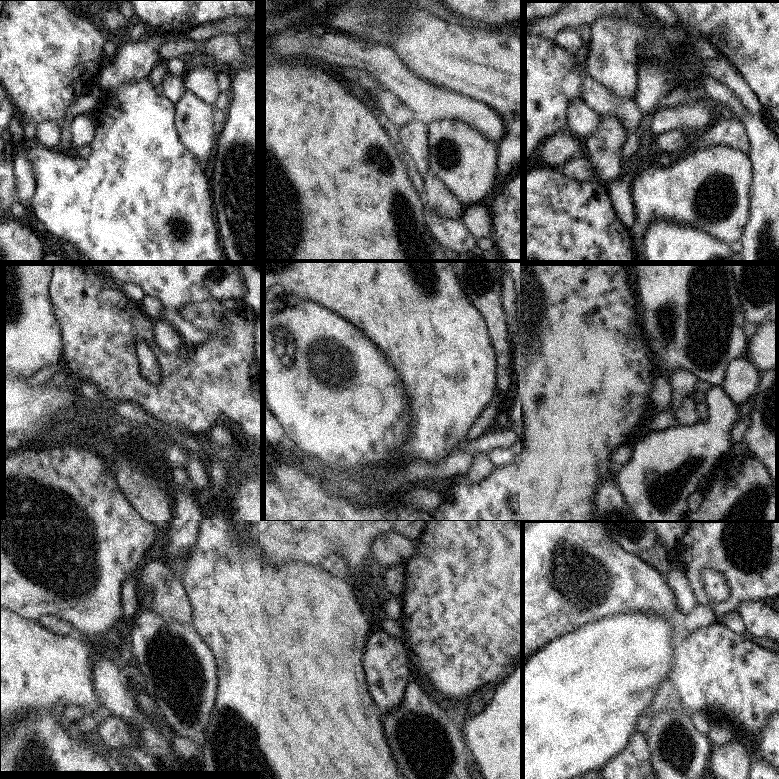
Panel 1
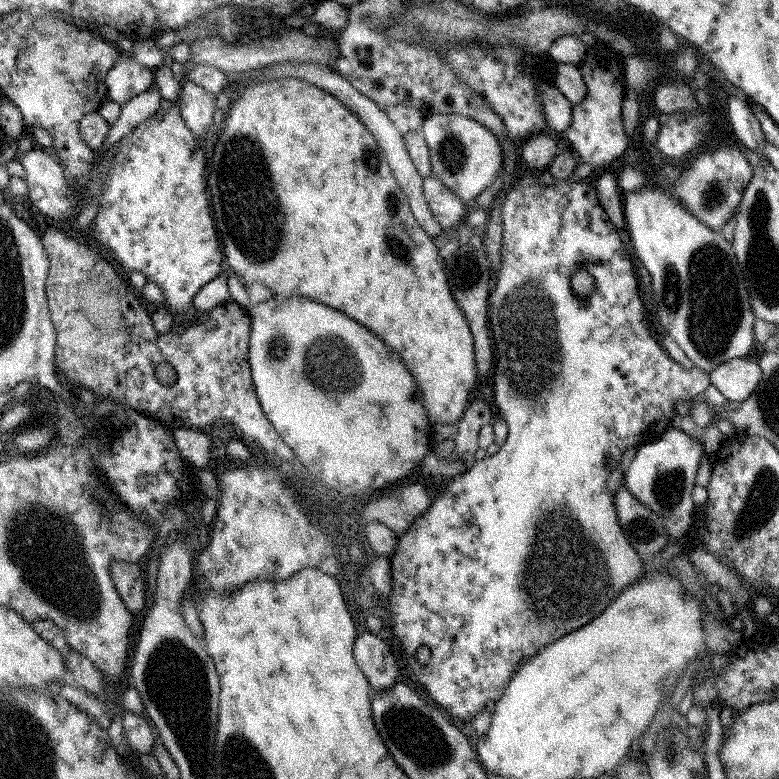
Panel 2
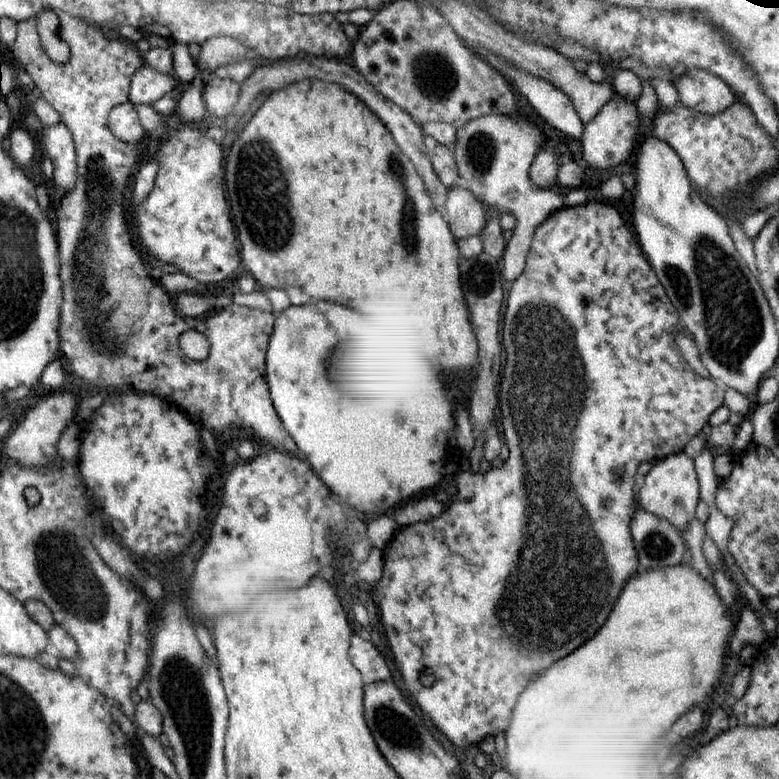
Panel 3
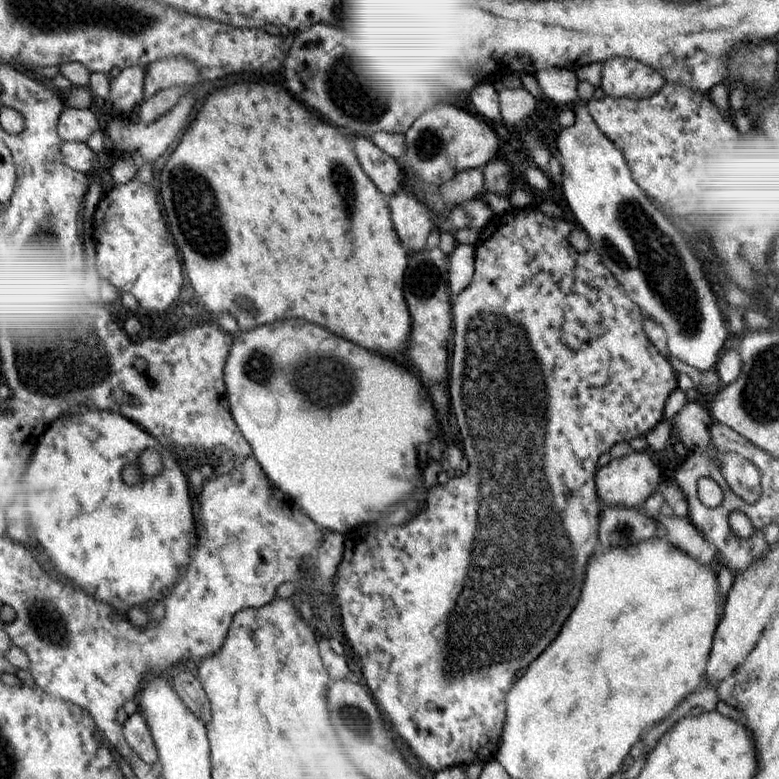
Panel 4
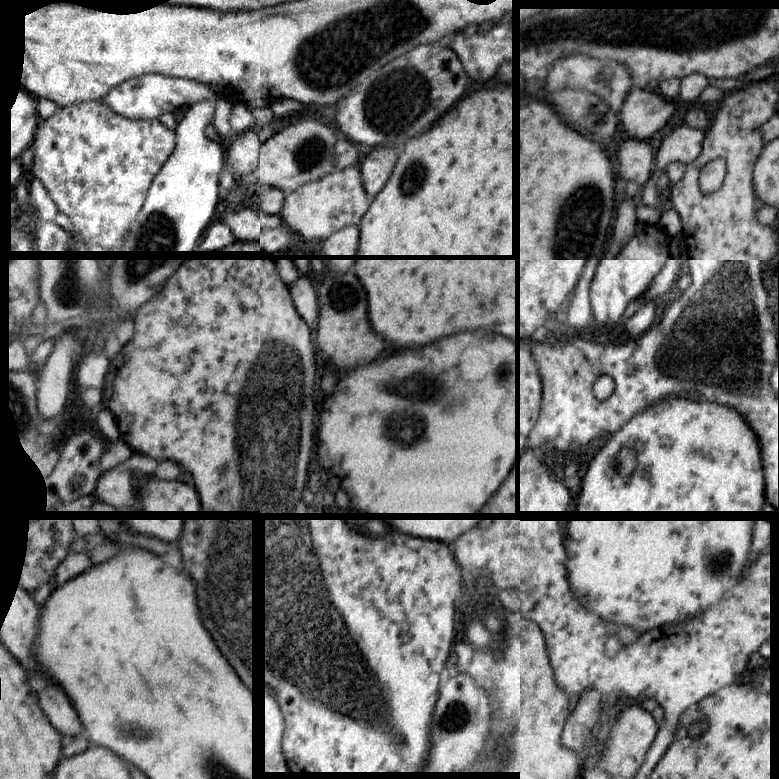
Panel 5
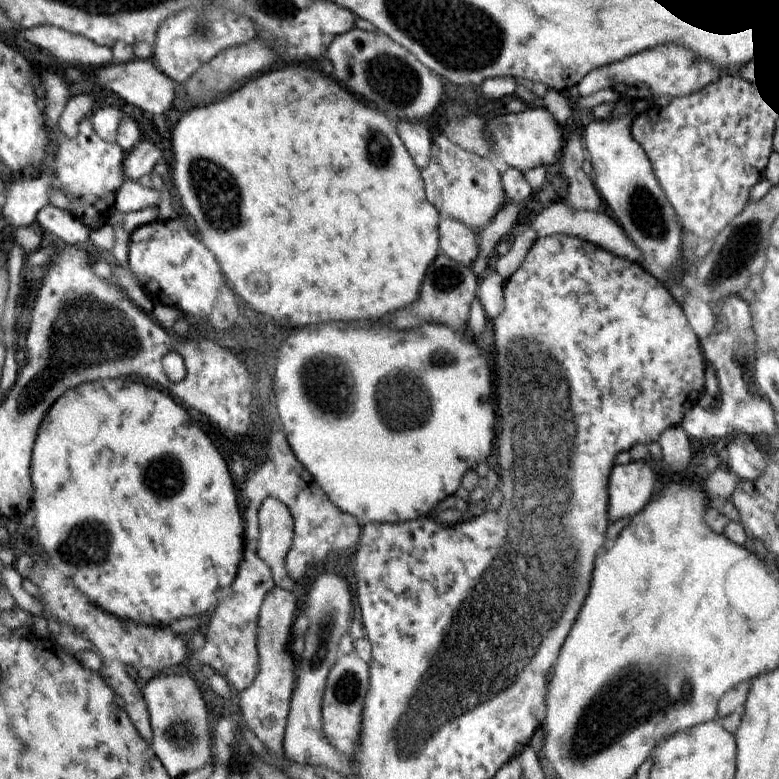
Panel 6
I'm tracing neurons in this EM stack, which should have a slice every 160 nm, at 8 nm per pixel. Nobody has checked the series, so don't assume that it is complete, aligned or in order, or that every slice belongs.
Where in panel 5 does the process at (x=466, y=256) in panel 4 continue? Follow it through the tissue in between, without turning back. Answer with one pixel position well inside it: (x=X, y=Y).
(x=304, y=293)

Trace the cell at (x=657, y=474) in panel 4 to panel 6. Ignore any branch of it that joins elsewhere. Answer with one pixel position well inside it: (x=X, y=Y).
(x=631, y=485)

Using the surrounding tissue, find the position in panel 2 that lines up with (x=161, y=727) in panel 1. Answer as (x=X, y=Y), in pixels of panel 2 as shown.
(x=160, y=735)

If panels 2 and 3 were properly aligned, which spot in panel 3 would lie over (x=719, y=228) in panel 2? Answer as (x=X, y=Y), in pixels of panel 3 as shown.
(x=739, y=245)

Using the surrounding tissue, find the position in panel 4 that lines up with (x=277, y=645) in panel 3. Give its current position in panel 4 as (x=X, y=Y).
(x=252, y=661)

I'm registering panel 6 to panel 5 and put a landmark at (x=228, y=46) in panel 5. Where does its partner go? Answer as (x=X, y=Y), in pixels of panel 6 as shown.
(x=583, y=27)

